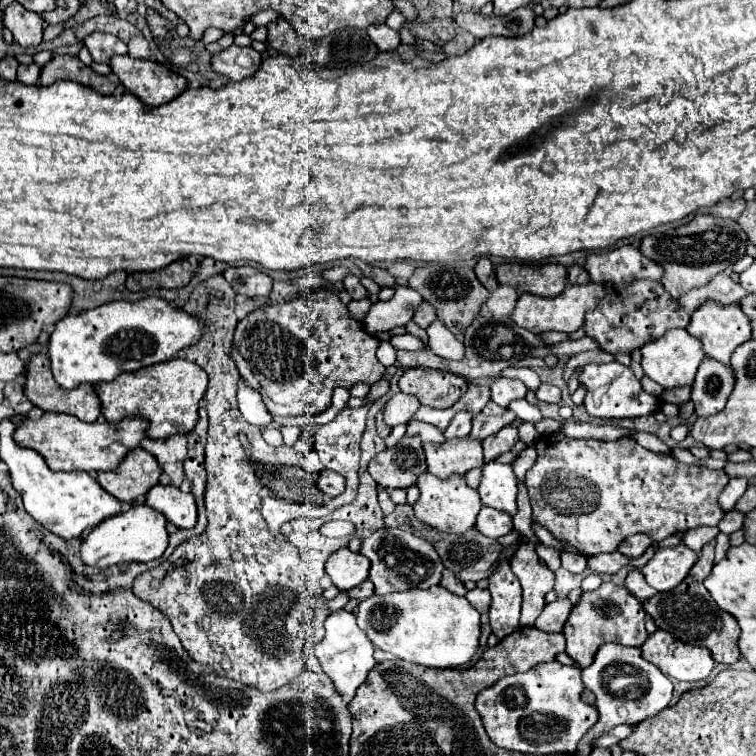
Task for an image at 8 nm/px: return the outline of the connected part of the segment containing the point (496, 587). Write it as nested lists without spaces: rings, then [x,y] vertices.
[[[501,559],[495,573],[487,579],[489,591],[493,597],[489,609],[489,625],[491,631],[503,639],[511,635],[511,631],[519,629],[519,613],[521,613],[521,585],[515,573],[511,571],[511,559]]]

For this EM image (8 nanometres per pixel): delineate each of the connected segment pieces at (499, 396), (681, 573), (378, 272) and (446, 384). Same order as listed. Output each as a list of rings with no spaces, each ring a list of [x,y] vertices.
[[[495,377],[489,385],[491,389],[491,401],[495,401],[501,407],[507,407],[513,399],[523,399],[527,387],[519,379],[509,379],[509,377]]]
[[[679,543],[675,547],[661,547],[641,569],[641,573],[657,591],[671,591],[671,587],[679,585],[687,577],[687,571],[695,563],[695,559],[697,553],[691,551],[685,543]]]
[[[371,267],[371,279],[379,285],[379,287],[395,287],[395,279],[381,267]]]
[[[407,369],[399,379],[399,387],[403,393],[419,397],[421,405],[447,409],[467,391],[467,381],[449,371]]]

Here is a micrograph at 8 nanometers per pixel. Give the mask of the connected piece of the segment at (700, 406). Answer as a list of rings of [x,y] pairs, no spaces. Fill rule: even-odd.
[[[705,357],[691,385],[691,401],[695,403],[695,415],[719,413],[725,407],[729,393],[733,391],[733,383],[735,375],[729,365]]]

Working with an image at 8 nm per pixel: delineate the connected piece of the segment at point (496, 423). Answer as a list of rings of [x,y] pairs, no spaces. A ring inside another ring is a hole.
[[[505,411],[503,415],[485,415],[485,413],[479,413],[473,417],[473,429],[471,429],[471,437],[473,439],[487,439],[489,435],[495,435],[495,431],[503,429],[505,425],[513,423],[517,419],[517,415],[513,415],[511,411]]]

